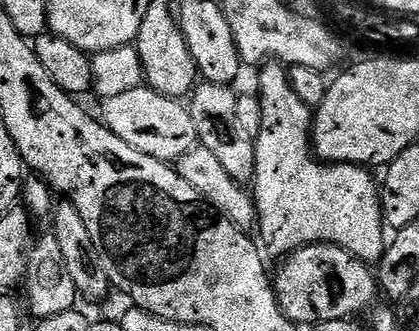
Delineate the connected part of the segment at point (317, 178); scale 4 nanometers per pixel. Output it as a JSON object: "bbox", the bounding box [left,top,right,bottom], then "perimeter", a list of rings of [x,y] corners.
{"bbox":[254,64,386,264],"perimeter":[[[264,64],[259,67],[260,73],[260,131],[255,131],[254,141],[256,143],[256,177],[254,179],[254,201],[256,204],[256,216],[258,219],[258,231],[260,230],[259,241],[266,247],[267,253],[280,254],[279,256],[287,256],[292,254],[298,248],[303,246],[313,246],[319,242],[329,242],[335,246],[346,248],[362,261],[369,264],[379,263],[380,259],[385,257],[384,250],[384,234],[386,235],[386,227],[384,224],[384,209],[380,206],[380,190],[378,182],[372,179],[373,171],[363,166],[355,166],[349,162],[322,162],[319,161],[312,149],[312,119],[313,111],[306,105],[302,104],[302,100],[298,98],[298,92],[294,92],[294,88],[288,79],[288,70],[280,64]]]}

